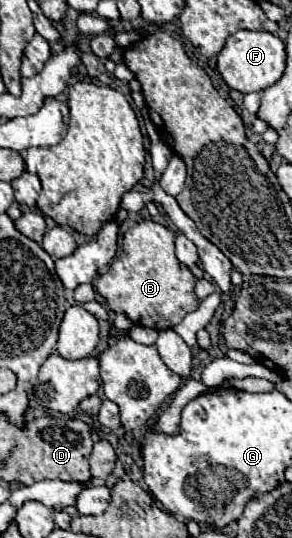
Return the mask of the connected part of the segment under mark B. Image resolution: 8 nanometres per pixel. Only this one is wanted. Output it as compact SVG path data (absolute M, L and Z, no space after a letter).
M141 221L123 233L123 255L115 257L109 271L95 281L95 289L105 297L113 313L127 315L135 325L151 329L171 329L199 307L193 291L193 273L175 257L175 231L155 221Z

